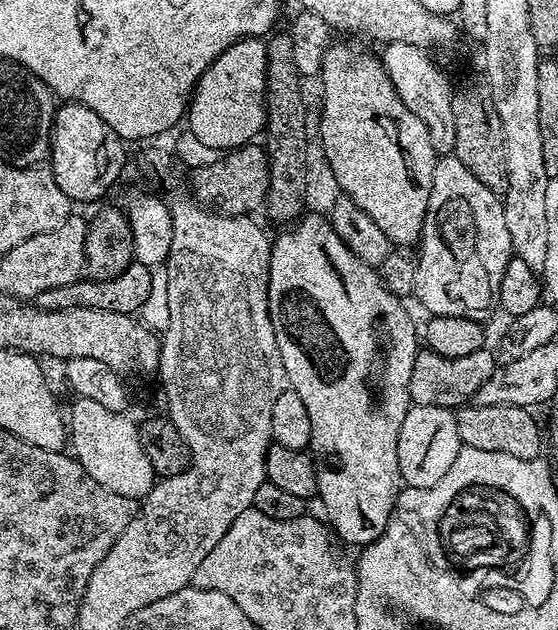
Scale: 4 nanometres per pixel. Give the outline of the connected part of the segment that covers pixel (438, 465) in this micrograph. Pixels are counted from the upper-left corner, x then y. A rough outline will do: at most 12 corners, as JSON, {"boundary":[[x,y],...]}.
{"boundary":[[410,404],[399,427],[402,482],[435,487],[463,448],[457,414]]}

